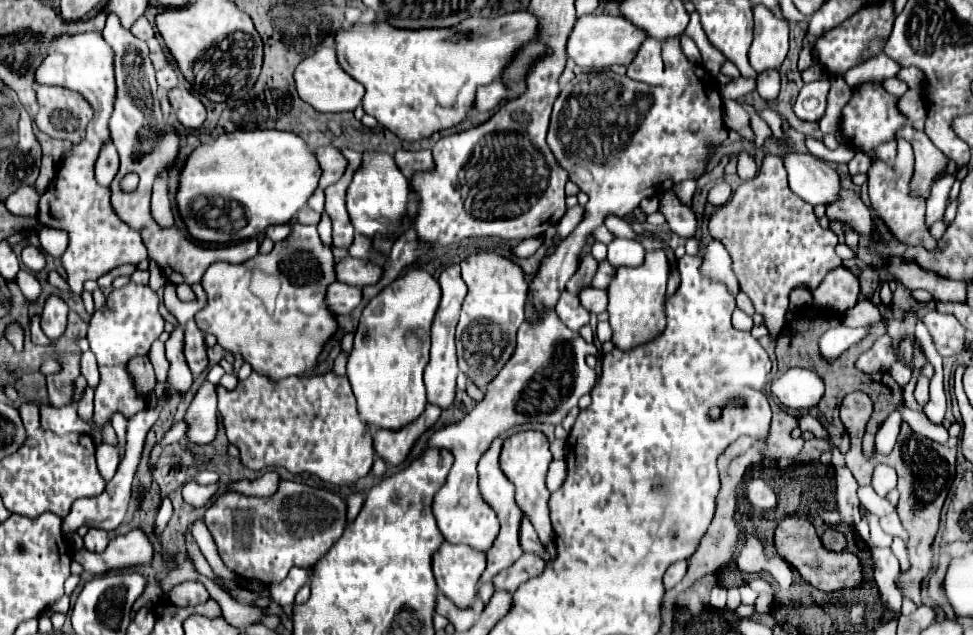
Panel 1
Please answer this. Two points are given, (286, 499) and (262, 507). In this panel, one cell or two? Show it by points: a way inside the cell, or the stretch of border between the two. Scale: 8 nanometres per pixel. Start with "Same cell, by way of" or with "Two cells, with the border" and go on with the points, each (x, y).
Same cell, by way of (277, 506)

